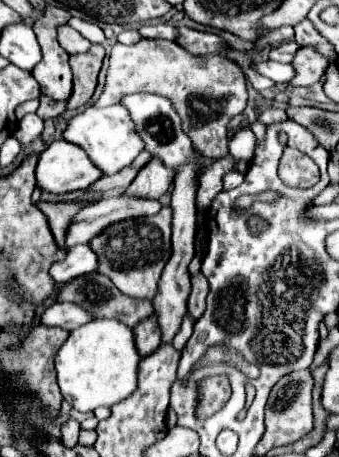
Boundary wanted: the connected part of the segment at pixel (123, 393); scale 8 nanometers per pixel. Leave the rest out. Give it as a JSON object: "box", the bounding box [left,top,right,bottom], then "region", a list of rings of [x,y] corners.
{"box":[56,320,142,412],"region":[[[92,320],[84,326],[76,328],[74,332],[70,332],[70,338],[58,350],[56,370],[58,370],[58,384],[62,390],[62,396],[78,412],[94,412],[98,406],[114,406],[138,388],[140,360],[142,360],[142,356],[136,350],[134,332],[130,328],[126,328],[126,324],[122,324],[120,320]]]}

